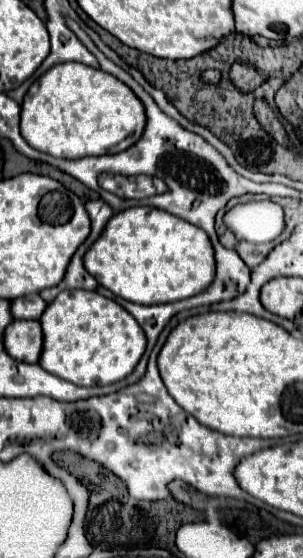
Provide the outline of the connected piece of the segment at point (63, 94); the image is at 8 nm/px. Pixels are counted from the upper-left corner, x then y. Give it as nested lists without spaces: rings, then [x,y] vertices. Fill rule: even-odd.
[[[76,62],[50,68],[30,86],[22,102],[22,136],[32,148],[56,158],[102,156],[126,150],[140,140],[144,126],[144,104],[128,86],[104,70]]]

